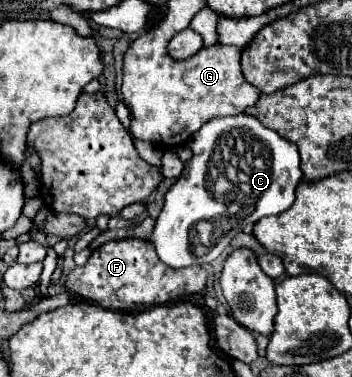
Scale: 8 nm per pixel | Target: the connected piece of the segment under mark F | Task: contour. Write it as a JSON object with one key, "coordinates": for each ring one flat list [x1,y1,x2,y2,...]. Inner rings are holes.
{"coordinates":[[122,238,92,250,86,266,74,268,72,274,66,278,66,290,72,290,74,294,88,298,104,308,128,310,136,304,156,306,180,300,194,292,202,292,206,286,206,276,208,274,202,266,178,270,164,266,164,262,160,262,154,246,148,240]]}

